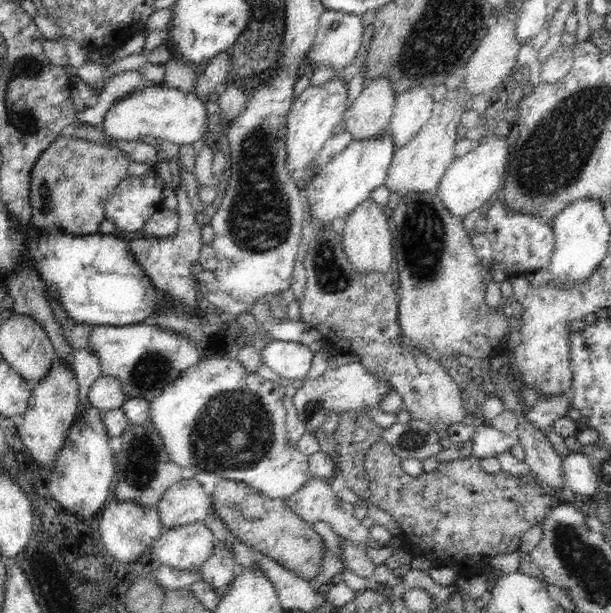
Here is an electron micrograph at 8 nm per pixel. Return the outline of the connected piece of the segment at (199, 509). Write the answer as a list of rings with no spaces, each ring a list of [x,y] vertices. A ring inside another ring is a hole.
[[[193,477],[171,487],[157,507],[161,524],[166,530],[202,522],[212,508],[212,497],[205,493],[203,486]]]

